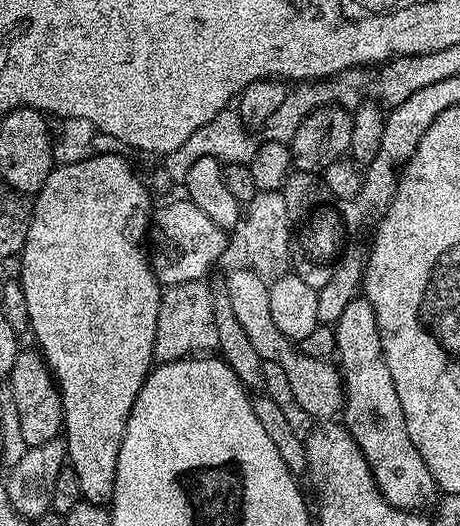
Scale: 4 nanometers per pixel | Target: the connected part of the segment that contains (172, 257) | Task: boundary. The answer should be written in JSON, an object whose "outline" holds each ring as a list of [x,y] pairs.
{"outline":[[[181,199],[172,201],[164,210],[157,212],[150,229],[150,241],[156,244],[150,253],[152,269],[161,286],[204,281],[212,264],[224,253],[229,234],[214,219],[209,219],[193,201]]]}

